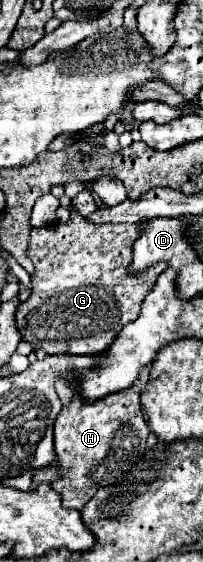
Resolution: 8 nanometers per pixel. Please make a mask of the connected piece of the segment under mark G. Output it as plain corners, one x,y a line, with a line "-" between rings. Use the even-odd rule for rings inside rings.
71,213
69,221
67,223
51,223
47,227
41,227
41,229
33,229
31,231
31,245
29,245
29,259
33,261
35,265
35,273
31,275
31,285
33,285
33,291
29,295
29,299
25,303
19,305
19,311
17,311
17,327
19,327
19,333
25,341
29,341
33,345
33,349
43,349
47,355
55,355
55,353
73,353
73,355
95,355
95,353
103,353
111,347
111,343
117,339
117,335
121,333
121,329
131,323
133,319
139,317
139,311
141,311
141,303
145,299
145,295
151,291
151,287
155,285
157,277
167,269
167,263
165,261
159,261
151,267
147,267
145,271
139,271
139,273
131,273
129,267
131,267
131,261
133,261
133,241
139,237
139,227
137,223
123,223
123,225
93,225
87,217
81,217
79,213

